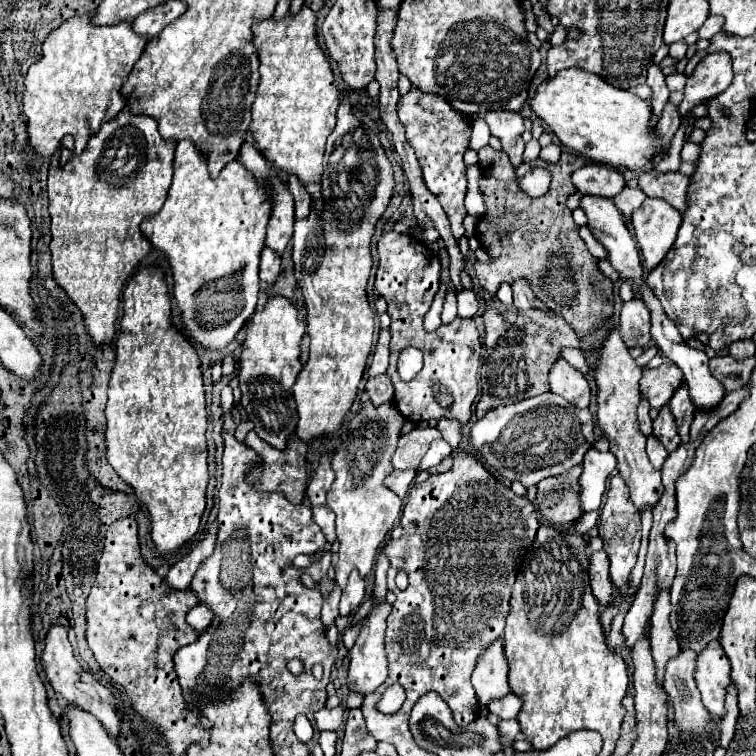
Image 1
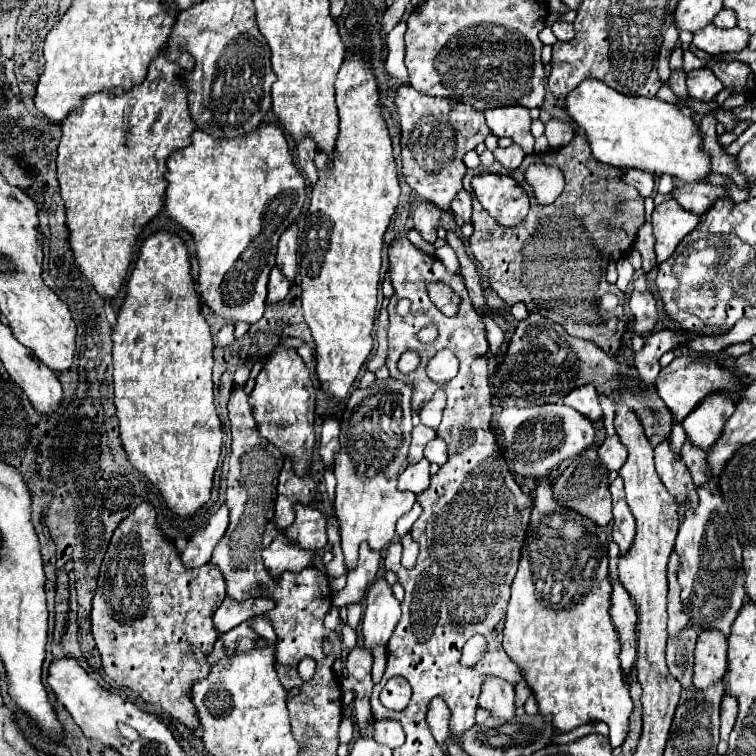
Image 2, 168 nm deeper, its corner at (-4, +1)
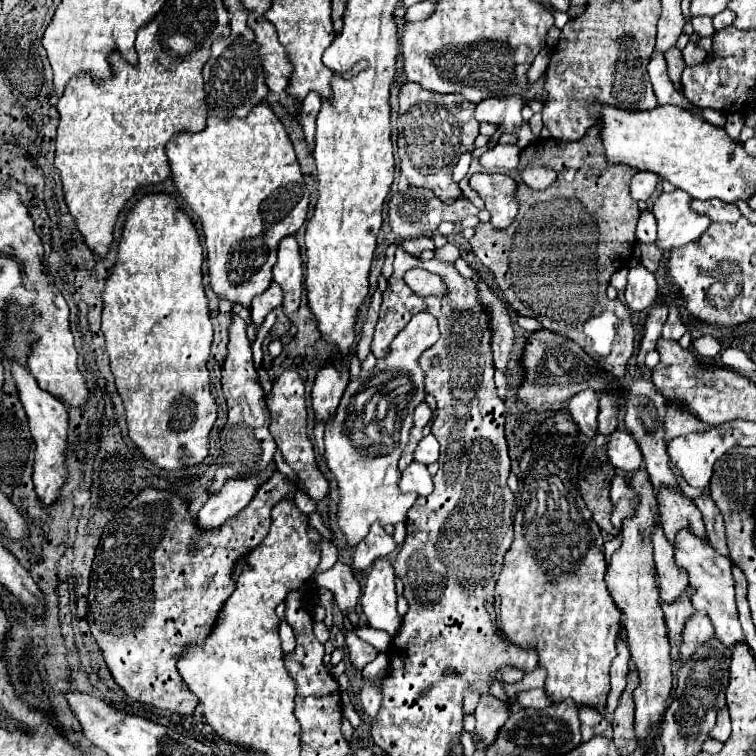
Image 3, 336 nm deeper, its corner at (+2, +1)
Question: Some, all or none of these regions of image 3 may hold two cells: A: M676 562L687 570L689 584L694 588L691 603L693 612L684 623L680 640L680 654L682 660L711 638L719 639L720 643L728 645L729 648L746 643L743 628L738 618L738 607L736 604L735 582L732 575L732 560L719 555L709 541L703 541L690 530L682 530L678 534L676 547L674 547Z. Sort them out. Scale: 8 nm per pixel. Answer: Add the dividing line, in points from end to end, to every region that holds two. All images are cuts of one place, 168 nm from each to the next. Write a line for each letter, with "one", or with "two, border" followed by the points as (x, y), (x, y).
A: two, border (694, 610), (701, 609), (706, 612), (716, 637)

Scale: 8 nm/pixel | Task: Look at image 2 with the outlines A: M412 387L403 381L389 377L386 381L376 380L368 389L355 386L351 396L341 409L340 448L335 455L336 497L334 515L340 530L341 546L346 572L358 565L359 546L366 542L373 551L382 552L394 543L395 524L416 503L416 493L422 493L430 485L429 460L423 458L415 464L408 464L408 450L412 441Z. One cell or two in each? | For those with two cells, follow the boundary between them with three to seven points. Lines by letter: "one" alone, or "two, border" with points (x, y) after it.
A: two, border (408, 464), (398, 475), (396, 485), (401, 490), (411, 491), (415, 494)

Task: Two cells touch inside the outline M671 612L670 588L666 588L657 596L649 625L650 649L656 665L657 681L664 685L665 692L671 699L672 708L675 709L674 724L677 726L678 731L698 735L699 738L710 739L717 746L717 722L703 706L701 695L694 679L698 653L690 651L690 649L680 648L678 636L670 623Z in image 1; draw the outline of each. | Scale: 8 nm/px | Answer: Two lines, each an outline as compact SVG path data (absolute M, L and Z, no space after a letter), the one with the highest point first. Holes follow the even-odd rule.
M670 588L664 589L657 596L653 612L650 616L650 649L656 665L656 678L662 683L665 665L669 659L677 656L681 651L680 642L670 623L672 604L670 601Z
M681 649L677 656L669 659L668 664L665 665L662 685L664 685L665 692L671 699L672 708L675 709L674 724L677 726L678 731L698 735L699 738L710 739L717 746L717 722L703 706L701 695L694 679L697 655L698 653L690 651L690 649Z

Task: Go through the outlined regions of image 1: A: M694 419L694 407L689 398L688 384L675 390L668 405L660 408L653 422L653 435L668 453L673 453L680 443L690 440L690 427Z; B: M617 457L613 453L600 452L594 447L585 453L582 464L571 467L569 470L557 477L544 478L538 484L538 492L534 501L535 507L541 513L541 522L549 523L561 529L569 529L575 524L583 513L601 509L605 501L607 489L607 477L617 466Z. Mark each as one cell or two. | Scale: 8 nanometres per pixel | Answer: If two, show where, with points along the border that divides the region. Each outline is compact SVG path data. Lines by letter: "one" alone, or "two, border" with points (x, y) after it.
A: two, border (668, 404), (668, 410), (675, 422), (680, 442)
B: two, border (582, 464), (582, 472), (579, 476), (579, 505), (584, 511)

